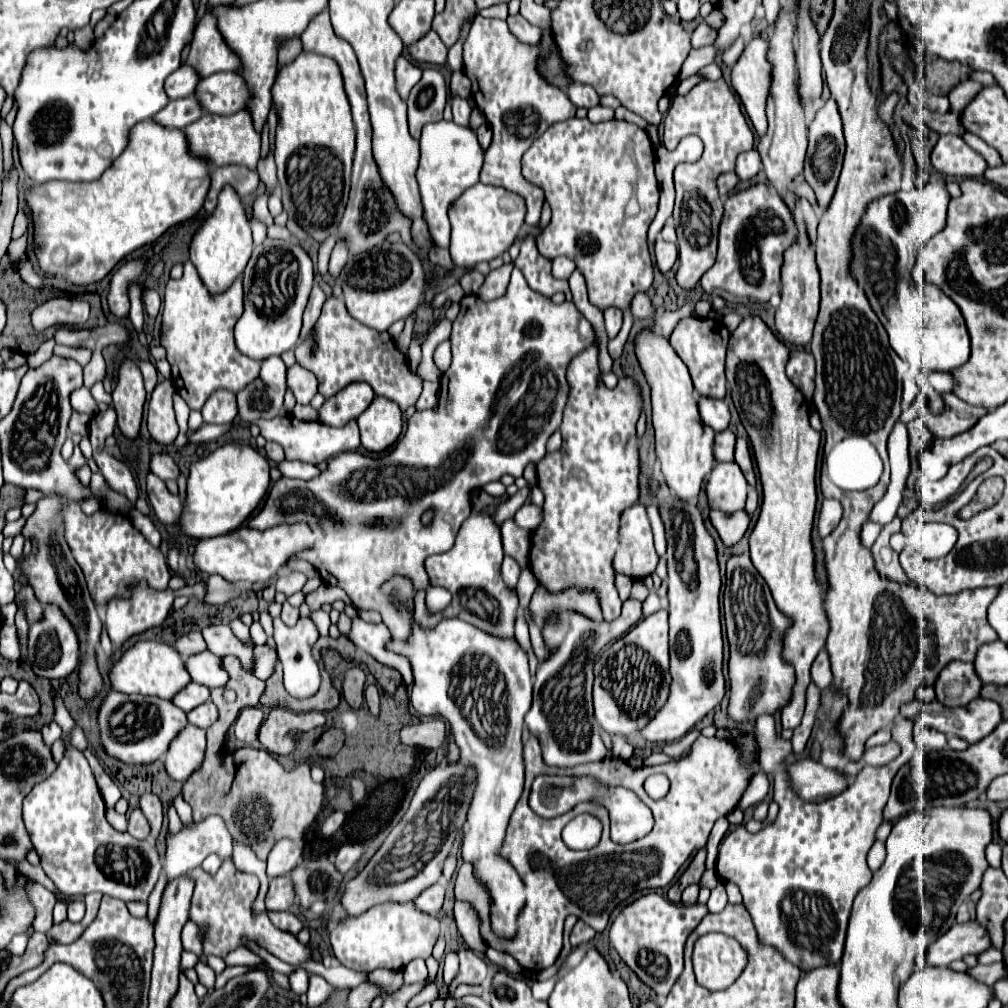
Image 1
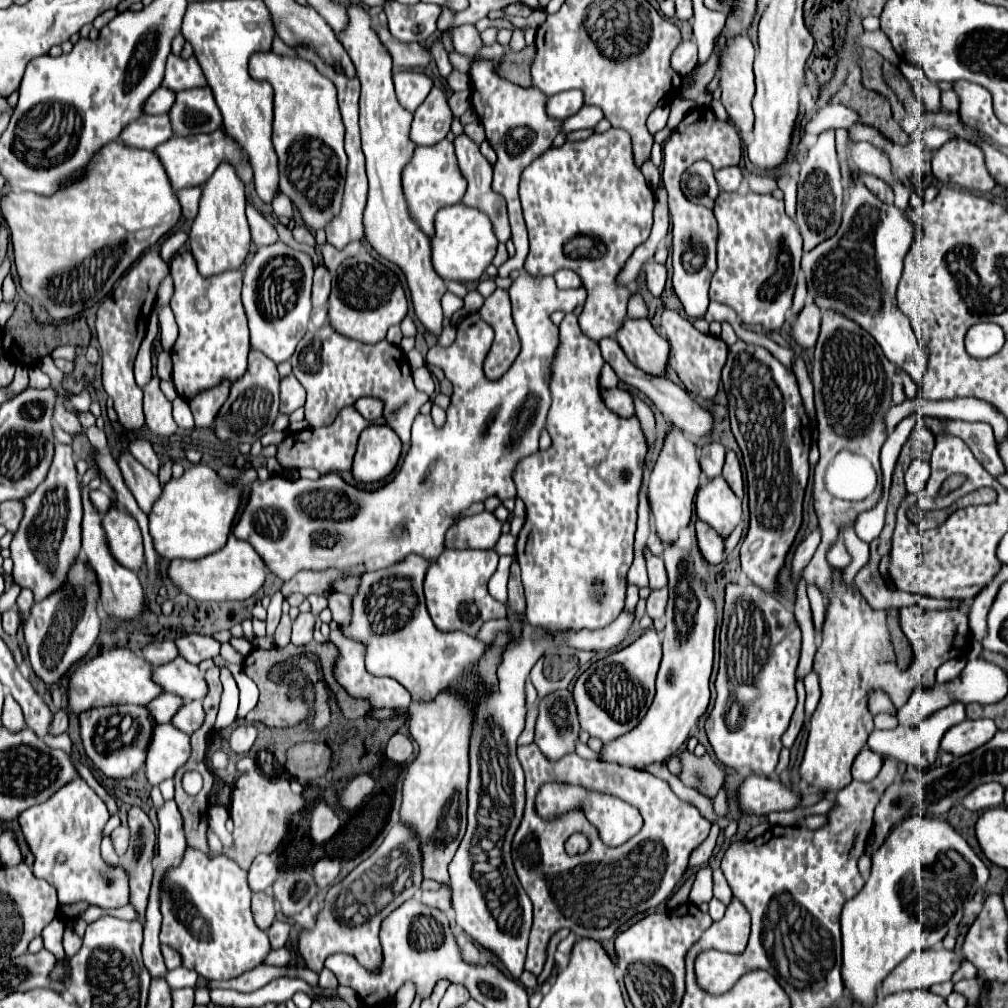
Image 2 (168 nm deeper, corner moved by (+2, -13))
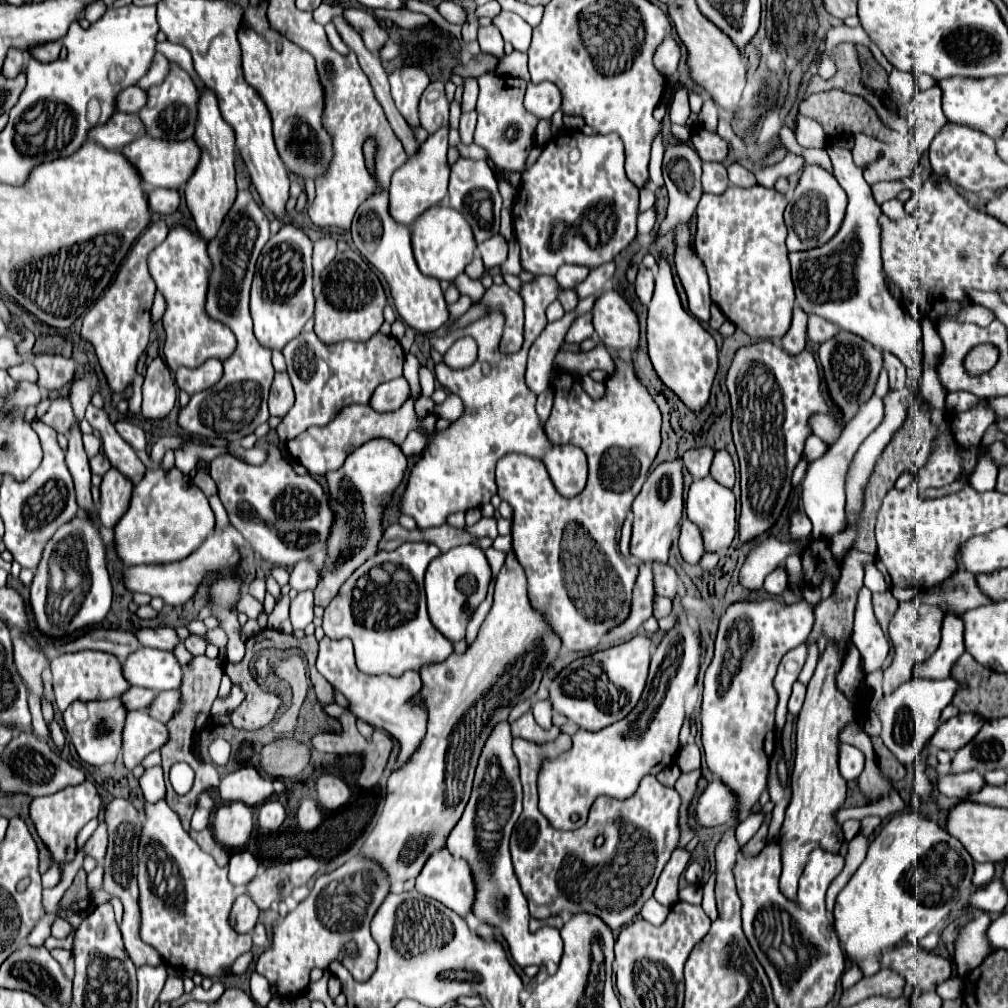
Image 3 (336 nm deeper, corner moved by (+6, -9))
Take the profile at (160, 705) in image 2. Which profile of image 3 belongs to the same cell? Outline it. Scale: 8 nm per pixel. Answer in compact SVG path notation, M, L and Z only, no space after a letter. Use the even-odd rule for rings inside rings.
M129 687L127 693L121 697L123 705L127 711L131 709L145 709L145 705L149 705L149 701L153 701L155 693L149 689L141 689L141 687Z

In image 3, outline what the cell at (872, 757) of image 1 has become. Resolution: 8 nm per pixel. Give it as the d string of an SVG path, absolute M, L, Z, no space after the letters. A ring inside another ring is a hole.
M839 745L839 773L845 781L857 779L863 771L865 757L863 753L853 745Z

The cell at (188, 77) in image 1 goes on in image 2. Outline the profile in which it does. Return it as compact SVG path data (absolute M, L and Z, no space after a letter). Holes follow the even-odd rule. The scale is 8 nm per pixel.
M161 87L145 103L145 113L147 115L165 115L173 107L173 101L175 101L175 91Z

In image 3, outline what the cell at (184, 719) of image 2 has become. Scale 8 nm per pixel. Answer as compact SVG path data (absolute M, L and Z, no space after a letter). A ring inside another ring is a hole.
M161 691L155 695L151 705L147 707L147 713L157 721L167 723L173 717L173 713L177 711L179 701L181 701L181 695L177 691Z

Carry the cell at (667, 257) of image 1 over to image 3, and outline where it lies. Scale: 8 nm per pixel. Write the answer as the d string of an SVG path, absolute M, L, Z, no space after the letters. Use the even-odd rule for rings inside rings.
M639 267L637 279L635 279L635 293L641 301L641 305L647 305L653 297L653 271L647 267Z

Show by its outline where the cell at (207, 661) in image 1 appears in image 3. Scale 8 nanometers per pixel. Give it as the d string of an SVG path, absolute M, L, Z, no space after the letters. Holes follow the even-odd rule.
M139 647L123 661L123 677L129 685L151 691L177 689L181 685L181 665L171 651Z

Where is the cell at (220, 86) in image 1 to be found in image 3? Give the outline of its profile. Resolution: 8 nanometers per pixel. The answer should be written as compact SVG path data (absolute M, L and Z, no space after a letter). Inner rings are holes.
M169 63L169 73L163 79L163 83L147 89L147 103L137 113L137 117L143 121L145 133L149 137L165 141L185 141L193 137L193 125L197 121L197 101L199 91L191 81L189 73L181 69L177 63Z

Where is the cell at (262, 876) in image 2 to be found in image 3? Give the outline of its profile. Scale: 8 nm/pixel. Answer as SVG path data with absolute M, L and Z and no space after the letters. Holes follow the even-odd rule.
M233 851L229 859L227 879L241 889L253 879L253 873L257 873L257 865L257 859L249 851Z

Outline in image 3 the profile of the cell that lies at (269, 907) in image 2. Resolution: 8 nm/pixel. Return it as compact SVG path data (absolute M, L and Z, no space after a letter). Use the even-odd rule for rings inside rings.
M239 895L231 907L229 913L229 925L237 931L237 933L251 933L255 923L259 917L259 909L257 905L253 905L253 901L249 901L249 897Z

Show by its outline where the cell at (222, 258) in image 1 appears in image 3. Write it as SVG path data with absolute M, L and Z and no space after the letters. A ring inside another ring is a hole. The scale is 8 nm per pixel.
M211 89L199 91L197 109L199 109L199 115L197 115L197 123L195 123L193 141L199 145L201 157L199 157L199 163L197 163L193 175L189 177L189 181L185 185L185 197L187 197L187 207L189 207L191 215L193 215L193 219L195 219L199 235L205 241L209 241L209 239L213 239L217 229L221 227L221 221L223 221L225 213L231 209L231 205L235 201L235 195L237 195L235 169L233 169L233 161L235 161L235 131L221 117L219 99Z

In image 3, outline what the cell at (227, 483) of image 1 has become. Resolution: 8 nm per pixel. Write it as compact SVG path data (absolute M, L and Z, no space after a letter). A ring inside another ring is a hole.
M151 469L133 487L131 503L125 515L113 527L115 553L123 565L139 563L169 563L179 561L193 553L201 541L213 531L215 515L209 507L207 497L197 489L189 487L189 477L179 469Z

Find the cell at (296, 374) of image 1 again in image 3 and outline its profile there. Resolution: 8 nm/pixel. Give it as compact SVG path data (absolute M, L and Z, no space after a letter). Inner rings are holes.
M275 373L275 379L271 383L271 393L269 393L269 413L273 417L283 417L295 401L295 393L289 381L287 373Z

